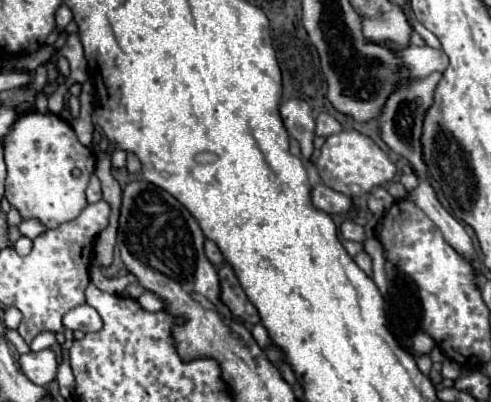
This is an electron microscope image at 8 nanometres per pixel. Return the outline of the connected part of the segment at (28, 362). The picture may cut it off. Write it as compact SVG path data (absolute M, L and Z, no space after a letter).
M41 350L41 352L27 352L21 356L21 368L25 376L39 386L47 386L57 376L57 354L53 350Z

